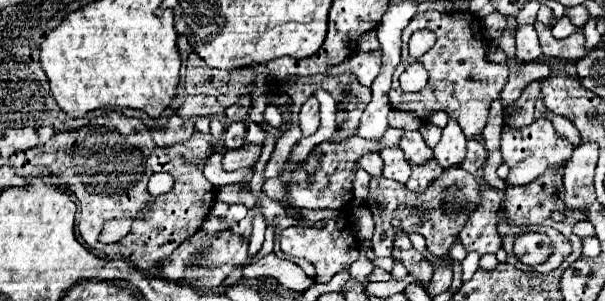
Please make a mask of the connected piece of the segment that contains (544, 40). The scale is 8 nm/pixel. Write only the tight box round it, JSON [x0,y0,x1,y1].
[535,24,589,60]

